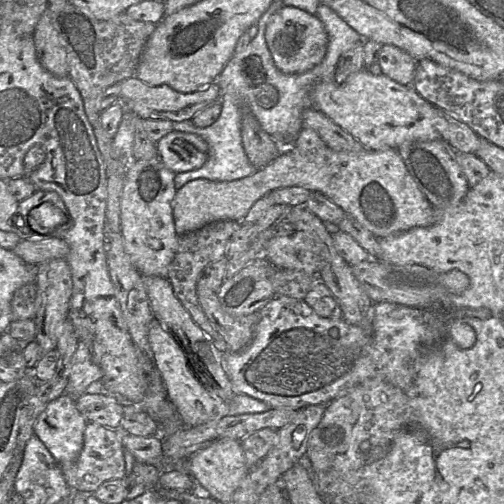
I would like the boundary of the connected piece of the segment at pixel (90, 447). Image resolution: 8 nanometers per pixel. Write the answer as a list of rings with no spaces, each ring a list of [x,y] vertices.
[[[87,423],[83,448],[76,464],[71,469],[68,467],[62,468],[65,481],[73,491],[93,494],[105,481],[126,477],[124,448],[120,442],[120,432],[122,431],[110,429],[97,423]]]

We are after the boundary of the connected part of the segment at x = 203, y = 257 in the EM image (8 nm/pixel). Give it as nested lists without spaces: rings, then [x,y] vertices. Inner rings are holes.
[[[221,220],[209,223],[202,228],[178,237],[176,254],[169,266],[168,279],[173,287],[176,297],[191,315],[193,321],[221,350],[225,351],[220,334],[212,326],[200,304],[197,294],[197,283],[201,272],[211,262],[226,256],[226,248],[231,237],[240,229],[241,223],[232,220]]]

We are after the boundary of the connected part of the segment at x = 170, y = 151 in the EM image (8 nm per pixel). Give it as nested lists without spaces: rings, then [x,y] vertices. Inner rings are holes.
[[[172,131],[156,143],[159,158],[174,172],[201,168],[209,156],[207,142],[196,134]]]

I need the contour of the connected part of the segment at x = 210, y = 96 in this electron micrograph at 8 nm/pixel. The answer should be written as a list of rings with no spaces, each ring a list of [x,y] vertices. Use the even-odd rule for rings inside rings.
[[[136,76],[120,84],[120,102],[144,120],[166,119],[172,122],[190,121],[196,114],[211,104],[220,101],[221,89],[213,82],[193,93],[180,93],[168,85],[150,86]]]

